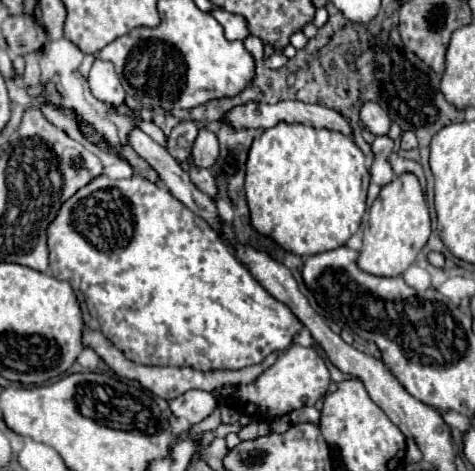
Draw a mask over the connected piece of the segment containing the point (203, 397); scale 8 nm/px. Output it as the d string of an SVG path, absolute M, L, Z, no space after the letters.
M186 391L184 395L170 401L170 409L176 417L186 417L190 423L200 423L214 413L218 401L208 391Z

